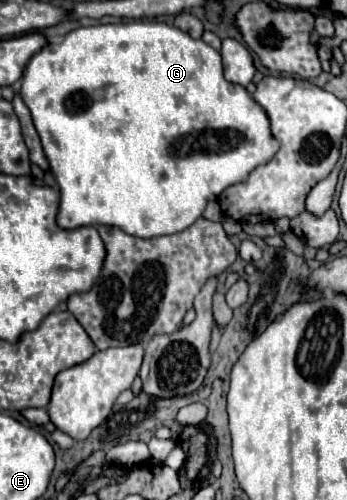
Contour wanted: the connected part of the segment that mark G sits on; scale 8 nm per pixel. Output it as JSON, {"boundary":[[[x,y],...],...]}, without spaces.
{"boundary":[[[129,21],[119,25],[93,25],[79,27],[65,35],[61,43],[49,43],[37,51],[23,73],[23,83],[19,95],[31,111],[35,129],[39,133],[45,157],[51,165],[51,171],[57,179],[61,191],[61,205],[57,215],[57,225],[61,229],[77,229],[85,225],[113,225],[123,229],[129,235],[151,239],[161,235],[173,235],[185,231],[193,225],[205,211],[209,199],[219,197],[221,191],[229,185],[241,183],[247,175],[261,163],[267,163],[277,153],[277,141],[271,137],[269,119],[265,111],[253,101],[245,87],[225,81],[221,55],[201,39],[185,35],[185,31],[157,21]]]}

